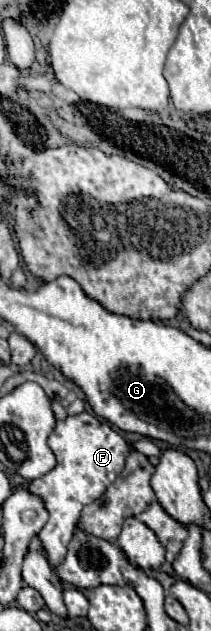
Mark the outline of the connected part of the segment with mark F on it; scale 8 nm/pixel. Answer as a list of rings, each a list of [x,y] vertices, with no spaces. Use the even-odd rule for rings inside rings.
[[[90,412],[68,416],[66,420],[56,420],[56,426],[48,436],[48,446],[56,456],[56,466],[42,478],[32,480],[30,488],[32,492],[40,492],[40,496],[44,496],[50,514],[48,524],[40,530],[38,538],[42,540],[48,552],[50,566],[54,568],[56,564],[60,564],[60,560],[64,560],[68,540],[78,528],[82,508],[98,500],[104,490],[118,478],[130,446],[118,432],[110,428],[110,424],[104,424]]]

